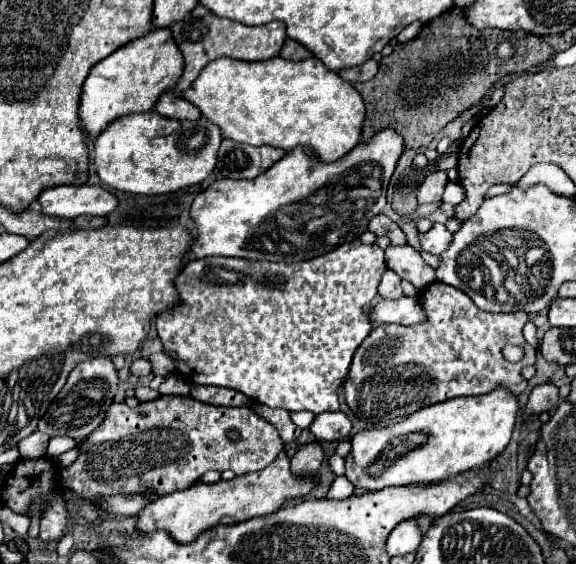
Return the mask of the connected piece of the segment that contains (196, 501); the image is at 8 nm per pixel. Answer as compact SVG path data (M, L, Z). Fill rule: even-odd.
M282 450L278 458L260 472L236 476L232 480L218 480L214 484L196 482L192 488L168 494L166 498L156 498L136 516L136 530L140 536L148 536L154 528L168 532L178 544L192 544L202 532L214 528L216 524L244 522L254 516L272 514L282 508L288 500L304 498L312 492L312 478L296 480L290 472L290 460Z

